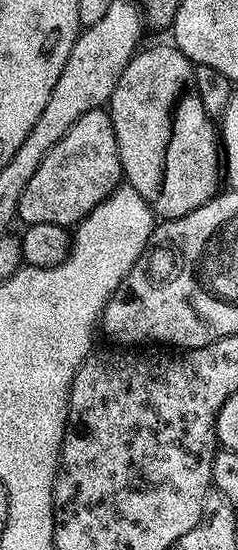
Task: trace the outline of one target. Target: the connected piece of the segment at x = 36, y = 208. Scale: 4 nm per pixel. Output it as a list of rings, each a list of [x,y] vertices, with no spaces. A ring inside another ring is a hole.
[[[97,108],[81,116],[68,134],[48,150],[36,174],[32,174],[28,186],[24,186],[24,194],[20,194],[17,219],[23,220],[26,226],[58,224],[69,229],[81,224],[83,218],[108,199],[123,180],[112,118],[109,111]]]

